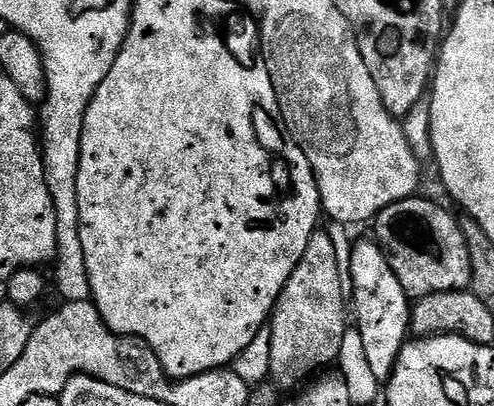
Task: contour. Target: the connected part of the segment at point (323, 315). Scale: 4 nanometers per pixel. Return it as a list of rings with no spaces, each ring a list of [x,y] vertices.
[[[315,230],[308,241],[304,257],[300,257],[296,269],[292,269],[292,277],[288,277],[274,313],[268,320],[272,345],[270,379],[282,389],[297,388],[315,373],[326,369],[321,367],[329,363],[331,366],[337,360],[340,345],[344,345],[344,333],[348,330],[348,291],[344,286],[344,267],[338,264],[338,247],[333,237],[322,230]]]

